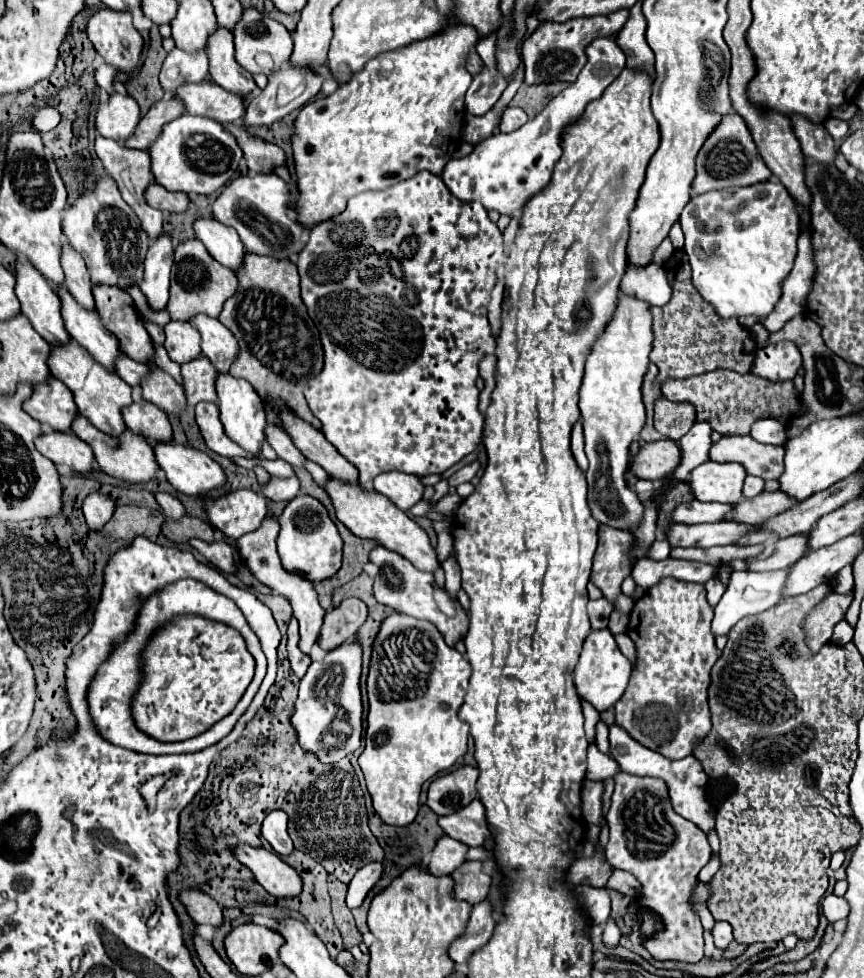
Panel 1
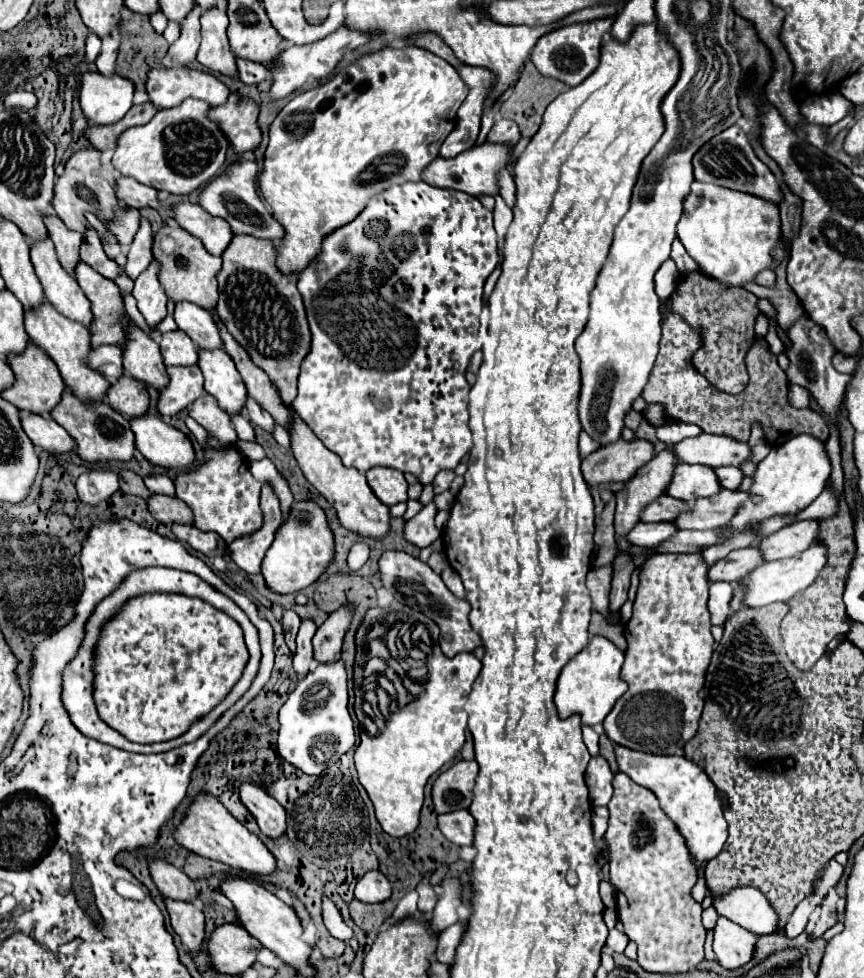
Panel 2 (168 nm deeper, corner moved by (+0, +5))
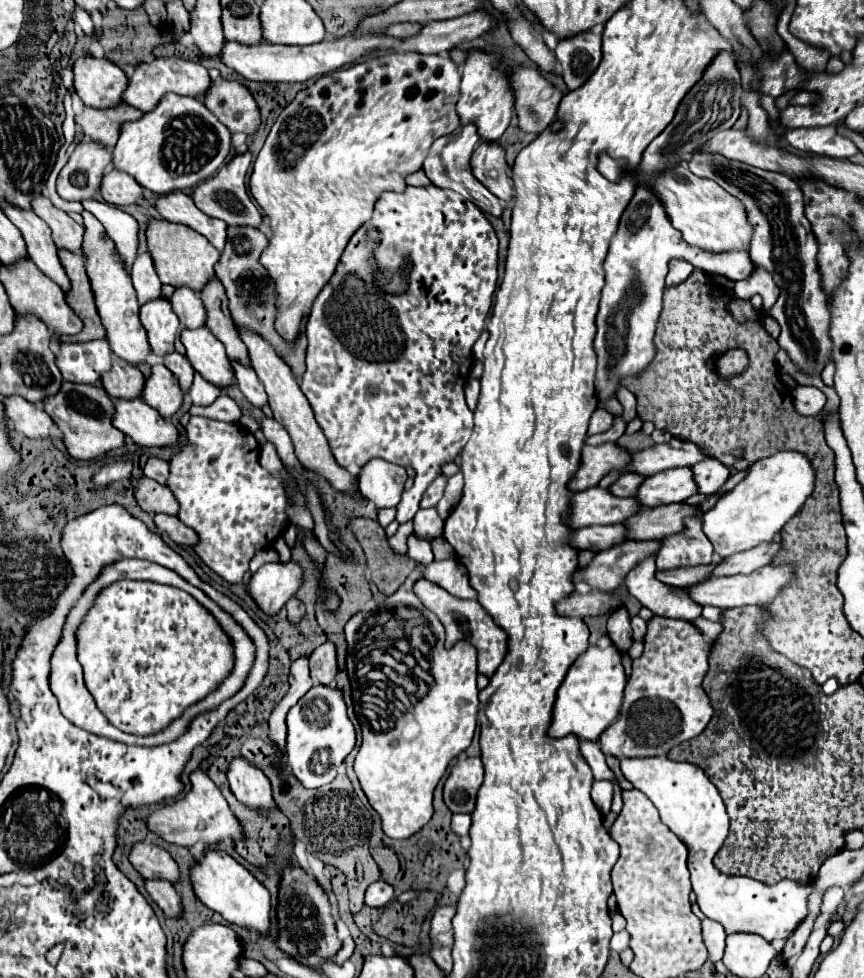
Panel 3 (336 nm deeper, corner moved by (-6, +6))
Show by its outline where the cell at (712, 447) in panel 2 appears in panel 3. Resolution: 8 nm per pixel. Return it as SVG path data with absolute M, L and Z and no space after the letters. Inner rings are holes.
M673 437L663 445L653 445L645 451L633 455L631 471L641 475L655 475L673 467L693 467L699 461L709 459L709 455L695 443Z

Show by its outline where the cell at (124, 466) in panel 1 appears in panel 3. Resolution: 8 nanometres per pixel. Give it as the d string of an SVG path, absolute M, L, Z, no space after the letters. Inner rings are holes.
M63 381L59 393L45 399L45 411L55 421L55 425L63 431L65 435L63 441L73 459L81 459L81 461L95 459L111 449L119 449L125 445L125 433L119 431L111 421L115 415L113 399L95 385Z

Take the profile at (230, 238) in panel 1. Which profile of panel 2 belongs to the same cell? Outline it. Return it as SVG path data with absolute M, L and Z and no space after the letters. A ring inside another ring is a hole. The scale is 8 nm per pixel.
M189 200L175 202L171 216L181 228L197 236L213 256L221 256L233 238L233 232L225 220L209 216L199 204L193 204Z

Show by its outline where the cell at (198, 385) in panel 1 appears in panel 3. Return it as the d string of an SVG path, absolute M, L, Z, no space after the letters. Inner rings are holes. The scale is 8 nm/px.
M155 365L151 377L145 383L141 399L151 405L161 417L169 419L179 411L185 391L181 389L175 375L165 365Z

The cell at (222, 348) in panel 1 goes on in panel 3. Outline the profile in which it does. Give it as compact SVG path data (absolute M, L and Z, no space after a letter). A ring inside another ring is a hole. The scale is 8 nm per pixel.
M179 287L179 289L175 289L175 293L169 301L171 301L173 311L177 313L183 327L199 329L205 325L207 311L203 307L201 297L195 291L191 291L187 287Z

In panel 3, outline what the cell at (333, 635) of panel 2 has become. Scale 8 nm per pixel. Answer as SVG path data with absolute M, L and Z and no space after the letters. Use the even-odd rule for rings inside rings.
M325 641L323 645L319 645L311 653L309 667L311 667L311 677L317 683L329 685L337 675L337 649L335 649L335 643Z

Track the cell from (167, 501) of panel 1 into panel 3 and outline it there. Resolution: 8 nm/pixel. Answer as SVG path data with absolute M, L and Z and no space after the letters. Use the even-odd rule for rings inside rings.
M149 457L143 473L145 473L145 477L155 479L157 483L165 485L167 477L169 477L169 463L163 461L163 459L157 459L157 457Z

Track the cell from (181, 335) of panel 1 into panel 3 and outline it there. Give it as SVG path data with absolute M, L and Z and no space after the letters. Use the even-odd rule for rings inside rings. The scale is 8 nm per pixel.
M171 351L171 353L167 353L167 355L163 357L163 365L167 365L167 367L175 373L175 377L179 379L181 387L183 387L185 391L189 391L189 387L191 387L191 383L193 383L193 375L195 375L195 369L191 367L189 359L187 359L185 355L177 353L177 351Z

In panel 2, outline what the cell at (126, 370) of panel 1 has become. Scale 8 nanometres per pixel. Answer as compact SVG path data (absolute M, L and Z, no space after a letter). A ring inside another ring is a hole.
M97 346L89 352L85 364L89 364L89 368L97 368L97 372L101 372L107 380L115 382L123 374L121 348L119 346Z

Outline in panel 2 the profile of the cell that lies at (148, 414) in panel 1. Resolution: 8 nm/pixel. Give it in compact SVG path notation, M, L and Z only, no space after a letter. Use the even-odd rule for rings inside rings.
M121 376L121 380L109 386L109 392L105 394L105 402L125 418L135 418L147 412L149 394L145 384L141 384L139 380L133 380L131 376Z

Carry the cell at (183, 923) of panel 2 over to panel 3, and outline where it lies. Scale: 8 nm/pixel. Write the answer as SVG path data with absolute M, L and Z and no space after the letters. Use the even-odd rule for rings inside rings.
M145 881L147 893L151 895L151 899L163 909L163 913L169 919L181 919L183 917L183 903L181 903L181 895L177 893L177 889L167 883L167 881Z

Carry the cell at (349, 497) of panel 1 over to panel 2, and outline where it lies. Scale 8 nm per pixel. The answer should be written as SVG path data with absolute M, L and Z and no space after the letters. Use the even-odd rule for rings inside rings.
M285 404L291 412L291 450L293 456L301 468L301 472L305 474L305 478L327 498L327 502L337 510L339 522L341 526L345 526L347 530L353 530L361 536L385 536L389 530L389 508L373 494L373 490L367 484L365 474L357 472L355 468L345 468L339 460L337 454L329 452L321 440L317 440L317 436L313 434L313 430L301 420L301 416L297 416L295 408L291 408L289 404Z

